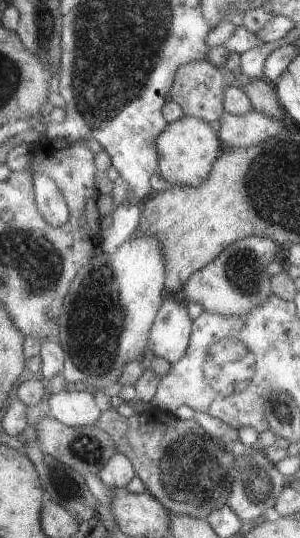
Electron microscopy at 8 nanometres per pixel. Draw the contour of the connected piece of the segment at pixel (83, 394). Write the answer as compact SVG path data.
M69 388L57 393L48 393L48 416L71 427L92 426L103 411L96 405L88 389Z

